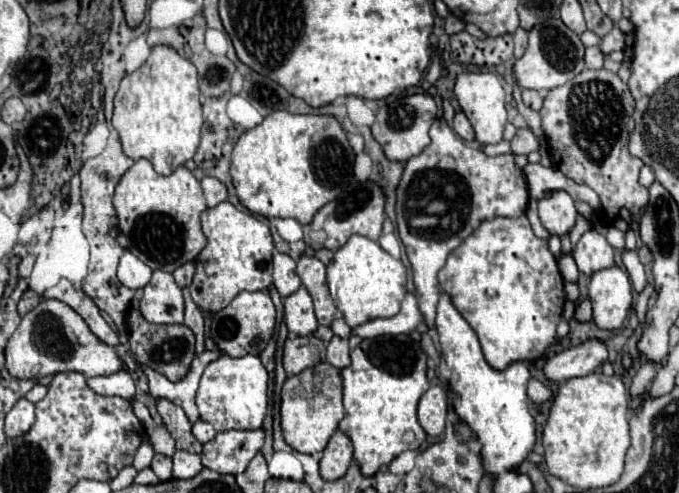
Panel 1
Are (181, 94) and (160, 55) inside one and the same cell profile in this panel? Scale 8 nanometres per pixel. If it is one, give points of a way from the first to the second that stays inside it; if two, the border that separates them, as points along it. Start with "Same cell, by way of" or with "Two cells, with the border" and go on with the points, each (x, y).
Same cell, by way of (161, 81)

